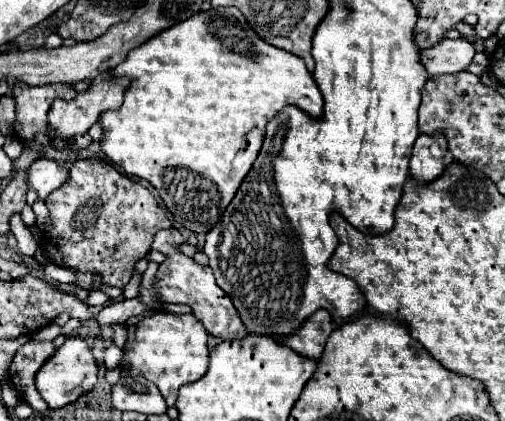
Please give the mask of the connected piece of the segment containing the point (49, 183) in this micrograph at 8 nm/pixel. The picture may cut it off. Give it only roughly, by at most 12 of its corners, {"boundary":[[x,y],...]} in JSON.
{"boundary":[[39,158],[27,170],[29,188],[45,200],[67,180],[67,170]]}

